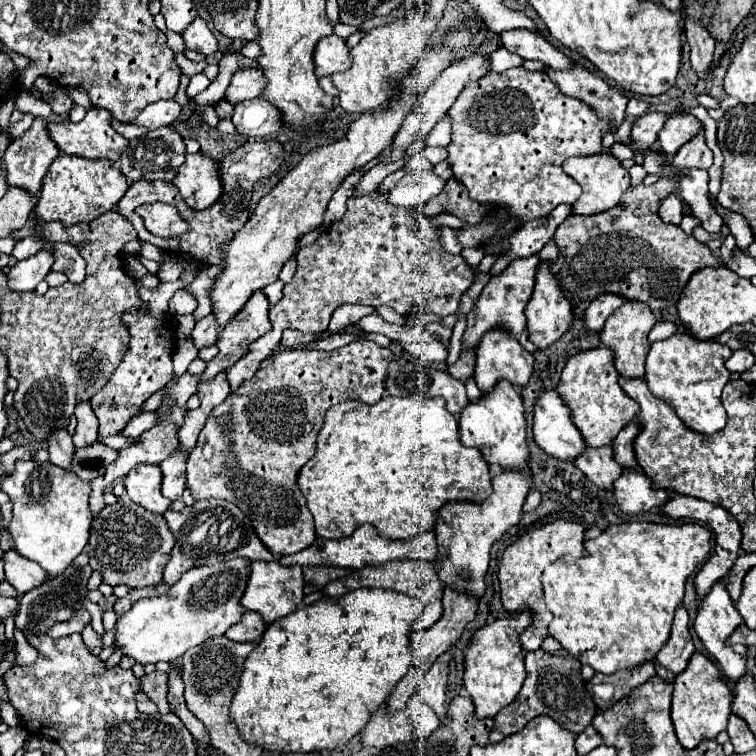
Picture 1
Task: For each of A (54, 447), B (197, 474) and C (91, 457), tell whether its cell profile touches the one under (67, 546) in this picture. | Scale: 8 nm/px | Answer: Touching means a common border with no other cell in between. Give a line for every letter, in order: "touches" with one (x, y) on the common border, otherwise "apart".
A: touches (58, 465)
B: apart
C: touches (78, 476)

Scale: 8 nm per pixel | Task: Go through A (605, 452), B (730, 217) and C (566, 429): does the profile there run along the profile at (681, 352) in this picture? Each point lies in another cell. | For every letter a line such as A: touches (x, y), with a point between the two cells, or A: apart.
A: apart
B: apart
C: apart

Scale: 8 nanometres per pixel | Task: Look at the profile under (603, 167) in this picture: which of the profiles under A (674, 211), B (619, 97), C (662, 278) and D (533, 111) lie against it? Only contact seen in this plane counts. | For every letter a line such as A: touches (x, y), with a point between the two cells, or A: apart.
A: apart
B: apart
C: touches (604, 210)
D: touches (571, 177)

